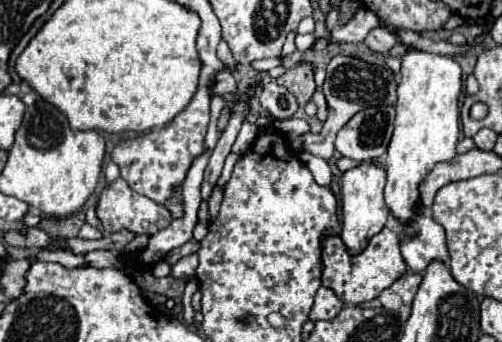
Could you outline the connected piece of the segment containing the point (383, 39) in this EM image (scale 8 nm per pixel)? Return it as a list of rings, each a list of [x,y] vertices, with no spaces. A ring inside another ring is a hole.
[[[375,28],[375,30],[371,30],[369,36],[365,38],[365,44],[367,44],[373,52],[383,52],[383,54],[387,54],[387,52],[397,44],[397,40],[395,40],[395,36],[393,36],[389,30],[385,30],[385,28]]]

